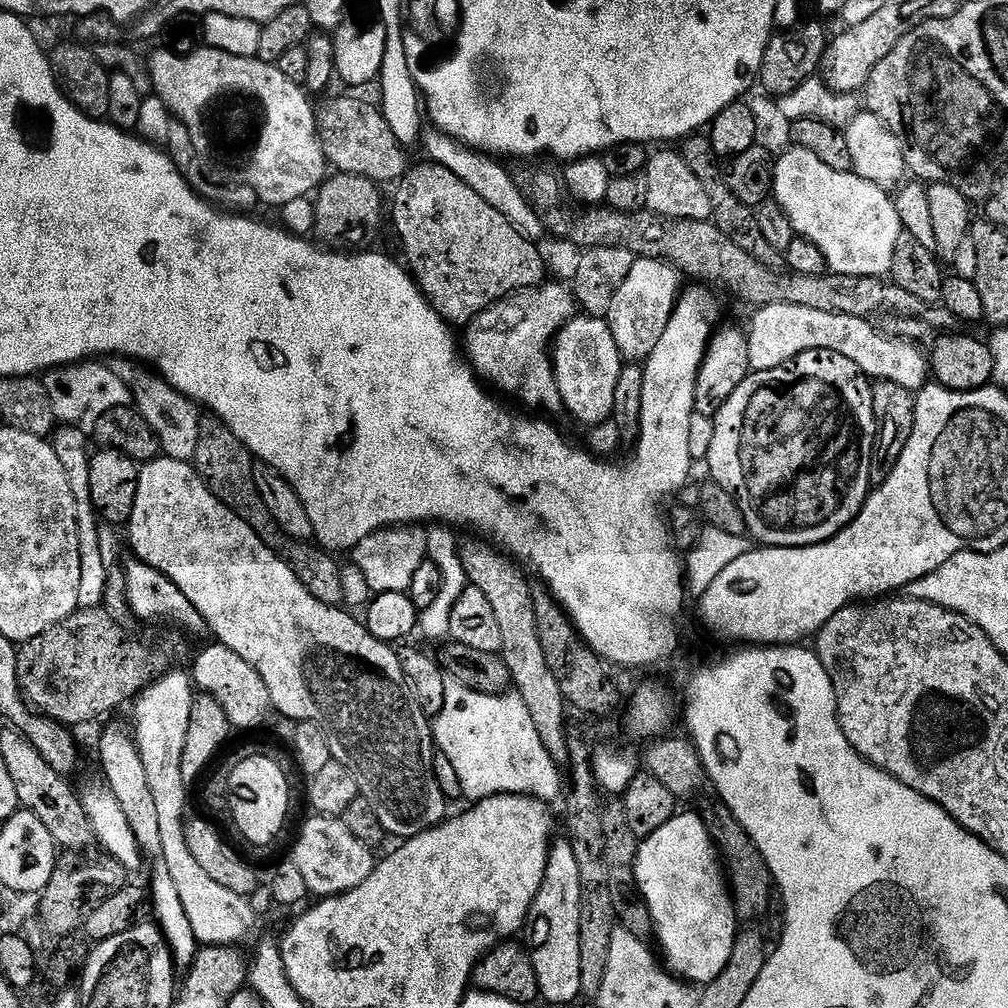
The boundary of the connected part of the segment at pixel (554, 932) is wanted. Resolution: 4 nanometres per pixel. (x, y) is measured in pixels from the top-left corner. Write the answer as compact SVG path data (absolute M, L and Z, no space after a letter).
M567 838L553 839L548 850L546 874L528 911L526 925L526 947L530 962L534 962L534 974L538 974L539 999L548 1004L572 1004L582 996L580 905L581 875L578 874L574 849Z

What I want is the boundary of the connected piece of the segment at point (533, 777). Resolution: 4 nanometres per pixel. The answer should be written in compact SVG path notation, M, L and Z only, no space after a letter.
M453 683L446 690L442 710L434 718L432 739L435 747L448 759L468 802L491 796L532 796L553 802L561 799L561 769L550 758L526 702L519 692L509 690L503 696L478 694Z

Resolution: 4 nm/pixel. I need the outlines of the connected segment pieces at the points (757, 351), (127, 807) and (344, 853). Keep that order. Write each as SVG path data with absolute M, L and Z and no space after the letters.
M771 304L765 308L756 308L756 317L752 325L746 328L748 337L748 353L750 354L750 369L752 372L774 370L774 366L782 366L793 360L806 350L834 350L834 354L842 354L863 370L864 375L873 381L885 380L898 382L898 386L906 386L913 394L930 380L930 360L927 355L919 352L917 345L910 340L898 340L895 336L886 336L871 319L862 316L847 316L846 314L826 314L823 310L810 310L810 306L790 306L789 304Z
M108 728L100 736L100 764L104 767L103 783L118 798L118 806L122 806L122 814L126 814L126 822L130 822L130 830L134 830L136 841L141 853L152 860L156 860L156 865L152 868L152 892L150 888L150 908L156 911L154 917L160 933L164 935L164 940L168 943L168 948L172 951L172 959L180 970L187 970L195 960L198 951L198 941L190 926L190 918L186 918L186 910L182 907L182 898L178 898L178 886L174 886L174 878L170 878L170 870L166 870L166 862L162 857L162 833L158 831L158 809L154 803L154 794L150 794L150 782L146 782L146 766L142 766L140 751L136 749L136 741L131 735L124 732L115 732Z
M313 815L312 820L304 824L300 837L296 840L296 849L290 855L295 864L303 887L312 891L316 898L341 896L344 892L354 890L370 878L370 874L378 863L373 849L367 848L350 830L346 830L343 819L331 816Z

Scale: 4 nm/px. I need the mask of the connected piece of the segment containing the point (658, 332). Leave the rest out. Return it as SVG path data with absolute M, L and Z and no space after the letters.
M636 259L630 274L626 274L626 282L618 286L618 294L614 294L614 302L610 302L610 310L606 317L614 334L614 342L618 342L618 350L625 361L643 362L650 354L654 354L654 346L658 346L658 338L662 338L663 332L666 331L672 311L676 308L676 301L682 295L680 280L682 281L681 273L669 264L663 264L661 260Z

